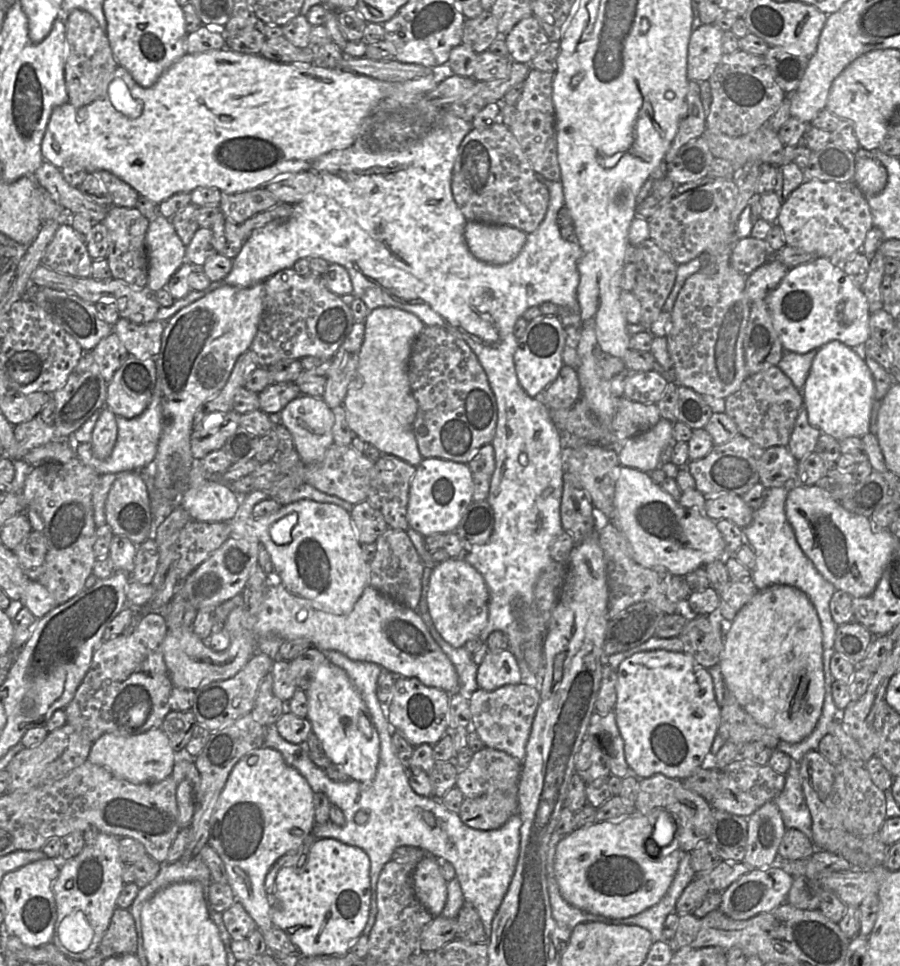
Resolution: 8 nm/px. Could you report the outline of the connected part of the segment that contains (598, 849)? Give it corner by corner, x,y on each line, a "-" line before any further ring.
632,812
621,819
599,821
565,835
556,846
554,859
555,877
565,901
583,911
608,918
631,917
657,904
673,882
683,852
677,849
664,855
665,847
659,849
652,843
654,821

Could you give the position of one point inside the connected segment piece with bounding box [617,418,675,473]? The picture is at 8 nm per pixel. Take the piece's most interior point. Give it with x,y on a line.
642,452

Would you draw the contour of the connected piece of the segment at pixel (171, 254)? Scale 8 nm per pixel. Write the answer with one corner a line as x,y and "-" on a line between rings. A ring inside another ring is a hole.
162,214
150,221
146,245
149,261
147,286
156,293
166,287
173,274
186,261
186,246
171,220

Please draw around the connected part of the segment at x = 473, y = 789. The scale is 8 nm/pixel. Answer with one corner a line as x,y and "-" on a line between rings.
484,747
474,753
468,767
458,773
455,787
462,791
466,799
477,798
497,791
504,792
513,787
516,788
518,795
522,762
504,751

